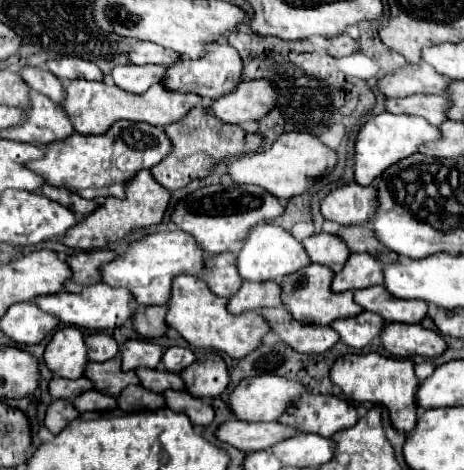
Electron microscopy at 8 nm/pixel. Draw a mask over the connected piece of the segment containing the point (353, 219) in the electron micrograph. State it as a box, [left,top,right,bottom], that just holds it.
[319,183,373,225]

